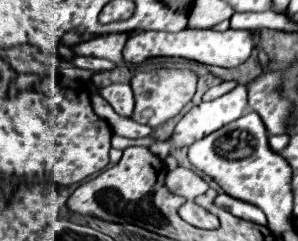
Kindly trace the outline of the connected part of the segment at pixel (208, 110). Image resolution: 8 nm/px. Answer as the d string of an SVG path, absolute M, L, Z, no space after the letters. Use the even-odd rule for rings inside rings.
M238 85L238 87L234 87L230 93L218 97L218 99L214 99L214 101L210 101L210 103L200 103L200 105L192 107L192 109L178 121L178 125L176 125L172 137L170 137L168 141L156 141L156 143L152 143L152 145L150 145L150 151L152 151L156 157L166 159L174 149L190 147L194 141L198 141L198 139L202 139L202 137L214 133L216 129L220 129L220 127L224 127L224 125L236 121L238 117L244 115L244 109L246 109L246 87Z

